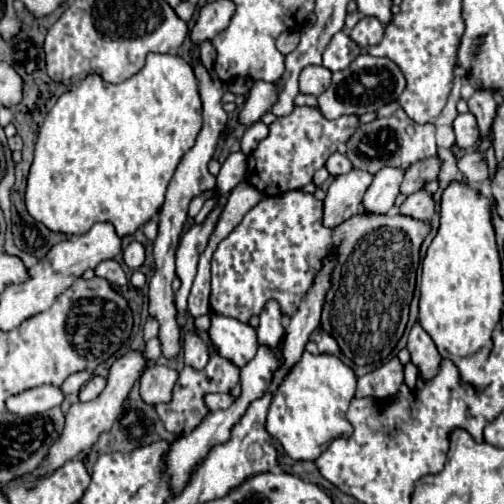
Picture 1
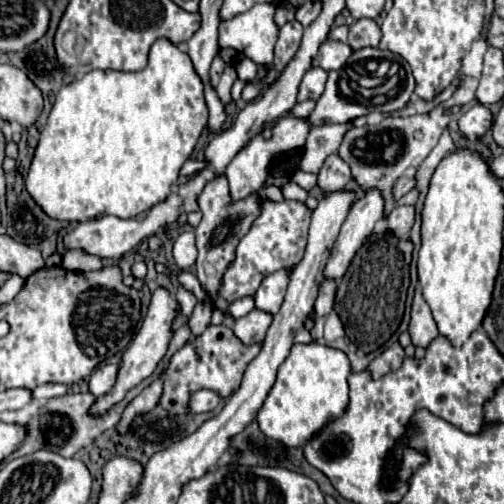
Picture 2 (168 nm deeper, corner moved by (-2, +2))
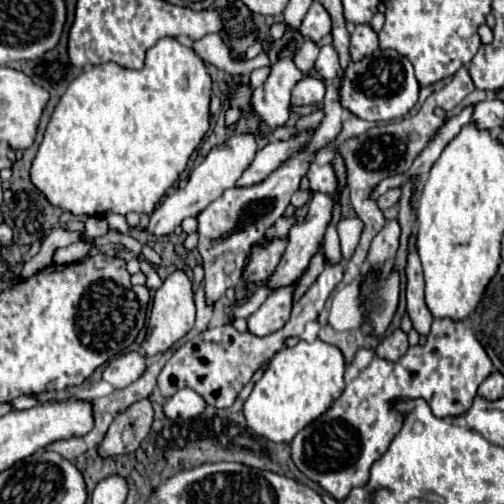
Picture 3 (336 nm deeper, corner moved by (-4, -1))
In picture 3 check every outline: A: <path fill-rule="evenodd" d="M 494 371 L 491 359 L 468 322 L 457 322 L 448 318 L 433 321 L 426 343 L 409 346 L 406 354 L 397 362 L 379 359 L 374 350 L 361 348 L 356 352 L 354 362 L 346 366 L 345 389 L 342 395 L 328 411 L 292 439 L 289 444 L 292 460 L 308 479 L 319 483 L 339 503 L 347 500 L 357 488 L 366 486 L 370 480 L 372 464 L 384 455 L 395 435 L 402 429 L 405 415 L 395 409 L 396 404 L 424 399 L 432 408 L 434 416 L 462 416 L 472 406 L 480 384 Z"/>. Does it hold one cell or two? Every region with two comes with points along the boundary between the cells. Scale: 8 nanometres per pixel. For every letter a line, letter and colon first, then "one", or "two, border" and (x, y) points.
A: one

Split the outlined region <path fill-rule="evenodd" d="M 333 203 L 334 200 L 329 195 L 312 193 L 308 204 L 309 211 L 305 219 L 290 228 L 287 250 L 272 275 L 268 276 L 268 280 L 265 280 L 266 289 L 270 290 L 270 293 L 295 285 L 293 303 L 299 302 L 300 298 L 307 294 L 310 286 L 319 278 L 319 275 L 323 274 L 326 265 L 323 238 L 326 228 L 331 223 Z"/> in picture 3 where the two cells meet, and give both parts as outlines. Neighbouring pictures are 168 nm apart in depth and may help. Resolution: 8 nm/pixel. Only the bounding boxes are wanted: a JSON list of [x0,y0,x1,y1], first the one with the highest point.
[[265,193,334,293],[293,240,325,303]]

